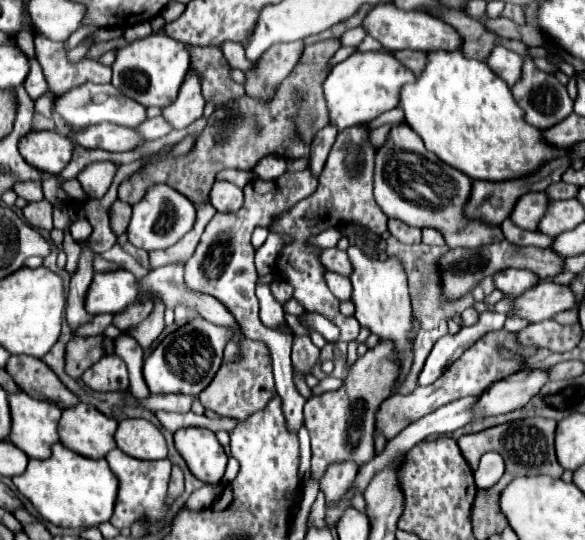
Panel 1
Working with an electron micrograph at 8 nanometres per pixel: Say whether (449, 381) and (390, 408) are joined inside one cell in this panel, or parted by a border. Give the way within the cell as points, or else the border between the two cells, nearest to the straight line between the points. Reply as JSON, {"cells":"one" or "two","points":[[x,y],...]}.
{"cells":"one","points":[[446,396],[431,398],[419,401]]}

